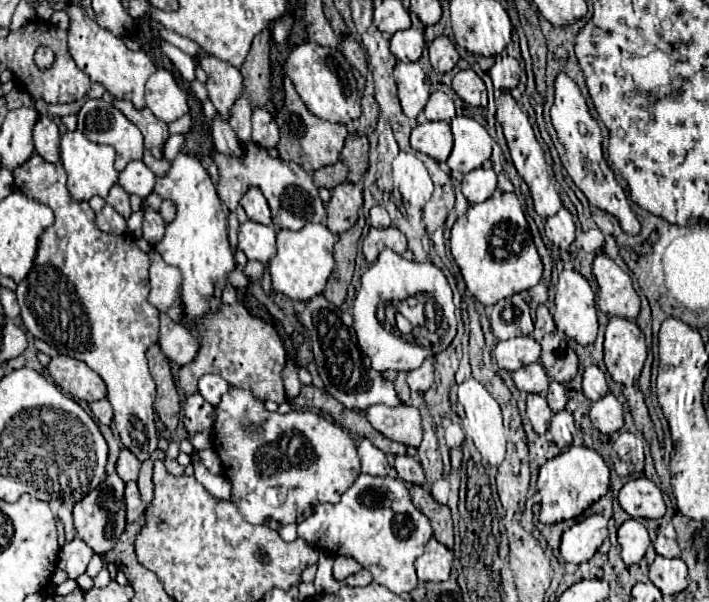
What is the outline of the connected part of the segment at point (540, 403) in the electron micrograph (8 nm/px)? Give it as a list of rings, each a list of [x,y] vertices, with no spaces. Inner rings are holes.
[[[528,394],[528,400],[526,400],[526,416],[534,428],[536,434],[544,434],[550,426],[550,418],[552,418],[552,412],[546,404],[546,396],[538,396],[538,394]]]

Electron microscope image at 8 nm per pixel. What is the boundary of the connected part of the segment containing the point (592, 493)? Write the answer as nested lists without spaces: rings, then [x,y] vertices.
[[[570,446],[566,452],[550,458],[540,468],[536,486],[542,496],[538,520],[542,524],[556,524],[580,516],[590,504],[600,500],[608,492],[610,470],[596,450],[584,446]]]

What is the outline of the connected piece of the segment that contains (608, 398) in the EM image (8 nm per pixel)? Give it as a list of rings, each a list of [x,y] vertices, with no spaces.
[[[608,392],[604,398],[600,398],[598,402],[592,404],[590,420],[592,420],[592,426],[602,434],[618,432],[624,426],[622,404],[616,400],[616,396],[612,396]]]

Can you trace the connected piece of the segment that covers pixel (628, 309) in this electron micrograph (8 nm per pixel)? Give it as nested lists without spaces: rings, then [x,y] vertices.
[[[602,252],[596,256],[592,272],[598,280],[600,310],[608,316],[636,320],[640,312],[640,298],[632,286],[632,278]]]

